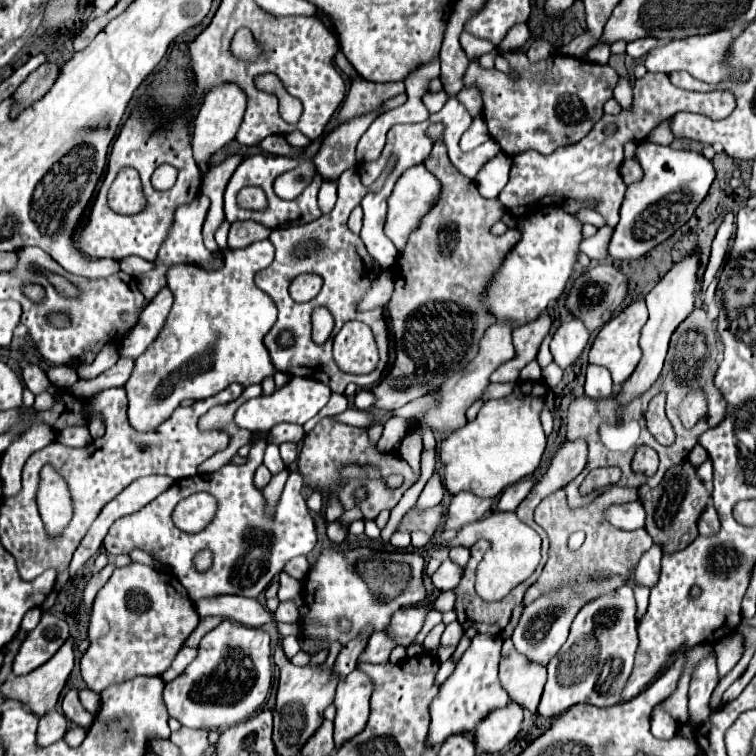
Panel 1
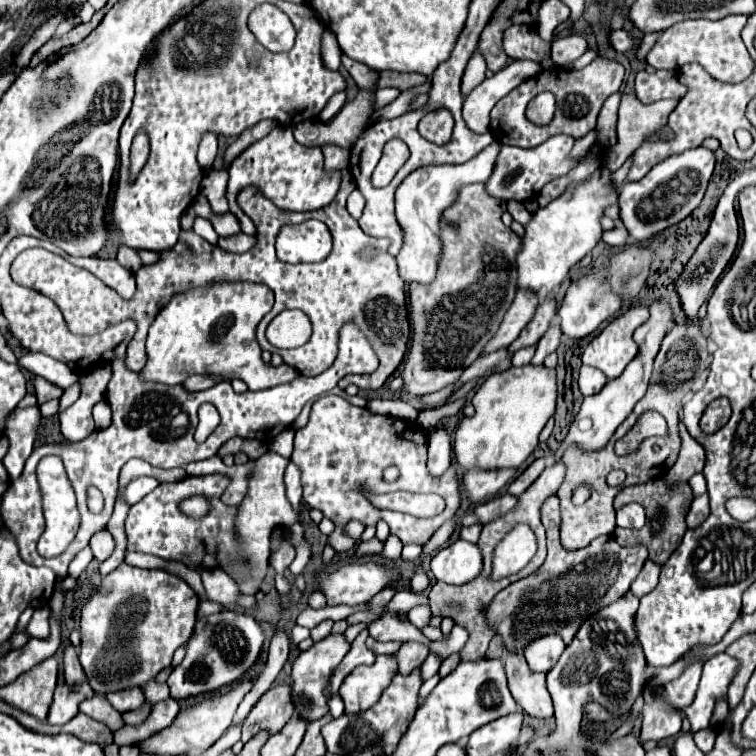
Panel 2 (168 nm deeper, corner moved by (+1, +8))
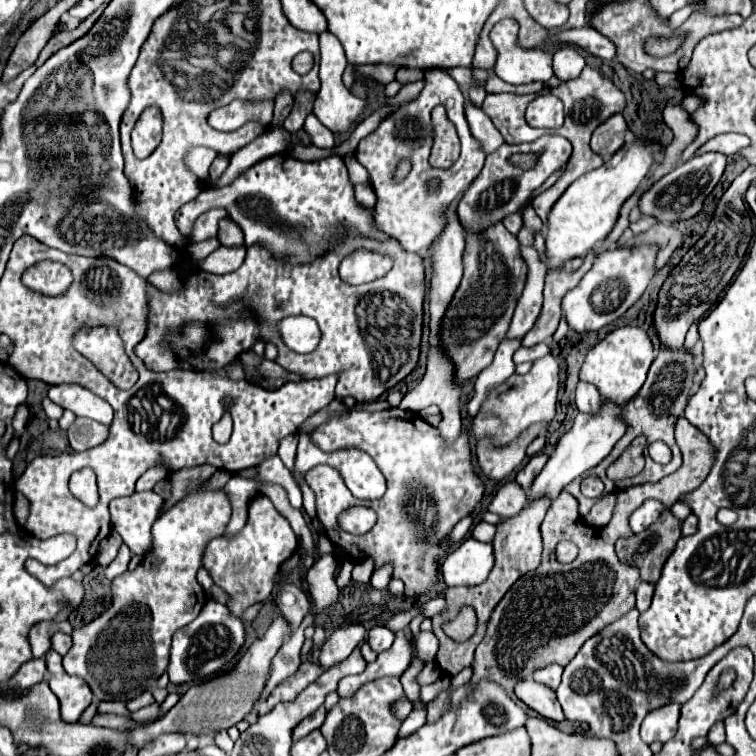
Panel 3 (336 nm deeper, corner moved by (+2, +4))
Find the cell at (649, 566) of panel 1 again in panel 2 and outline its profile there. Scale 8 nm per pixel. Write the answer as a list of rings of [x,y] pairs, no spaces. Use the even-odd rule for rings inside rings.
[[[647,561],[637,577],[637,581],[631,585],[631,593],[635,597],[643,597],[649,591],[653,591],[657,587],[657,579],[659,579],[659,565],[655,565],[653,561]]]

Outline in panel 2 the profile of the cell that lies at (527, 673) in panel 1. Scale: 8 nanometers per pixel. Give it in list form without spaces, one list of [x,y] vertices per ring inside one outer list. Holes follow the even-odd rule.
[[[507,653],[505,671],[511,695],[527,715],[553,717],[553,703],[547,691],[545,673],[531,671],[525,657],[519,653]]]

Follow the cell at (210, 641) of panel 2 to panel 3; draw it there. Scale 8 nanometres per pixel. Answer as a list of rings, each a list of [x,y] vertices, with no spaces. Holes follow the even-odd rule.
[[[208,601],[200,611],[200,615],[190,625],[180,629],[172,639],[170,665],[168,665],[170,683],[184,685],[184,683],[216,677],[228,667],[228,663],[234,661],[244,641],[246,641],[244,623],[238,617],[234,617],[226,605],[218,601]]]

